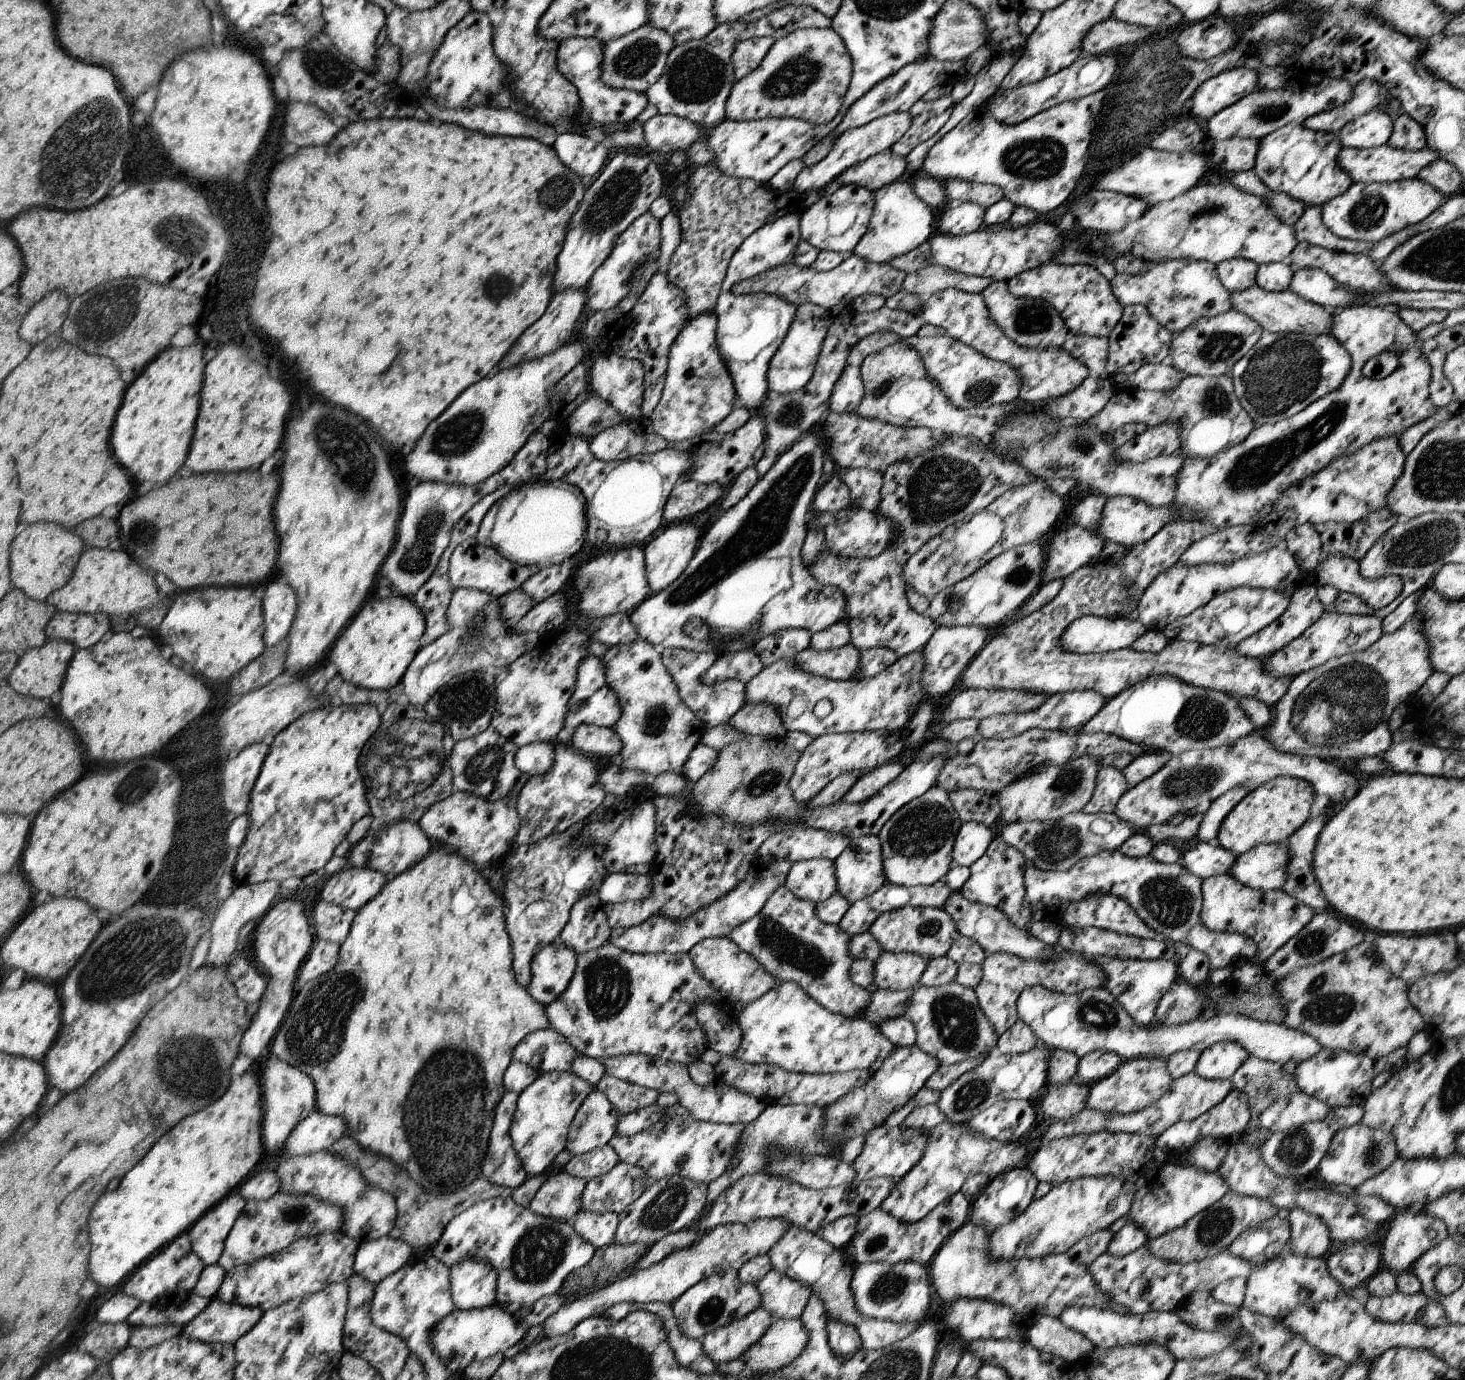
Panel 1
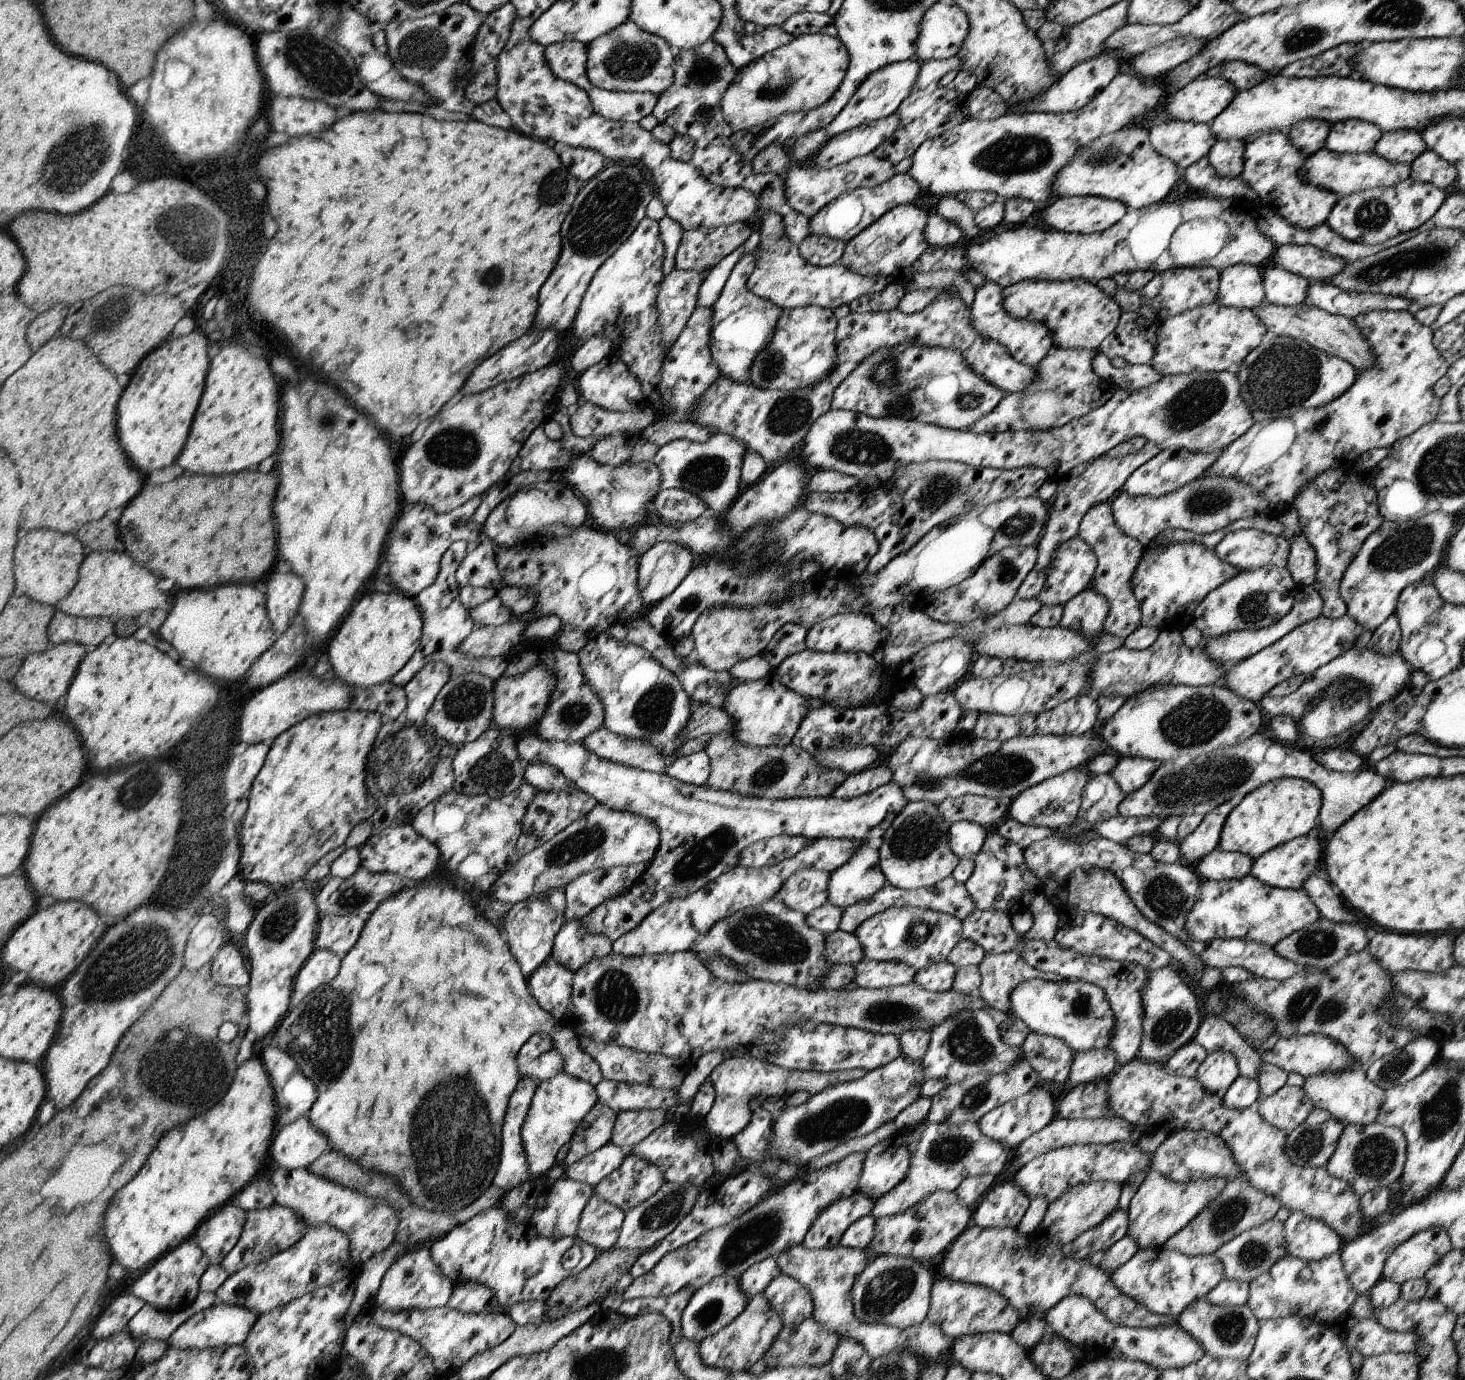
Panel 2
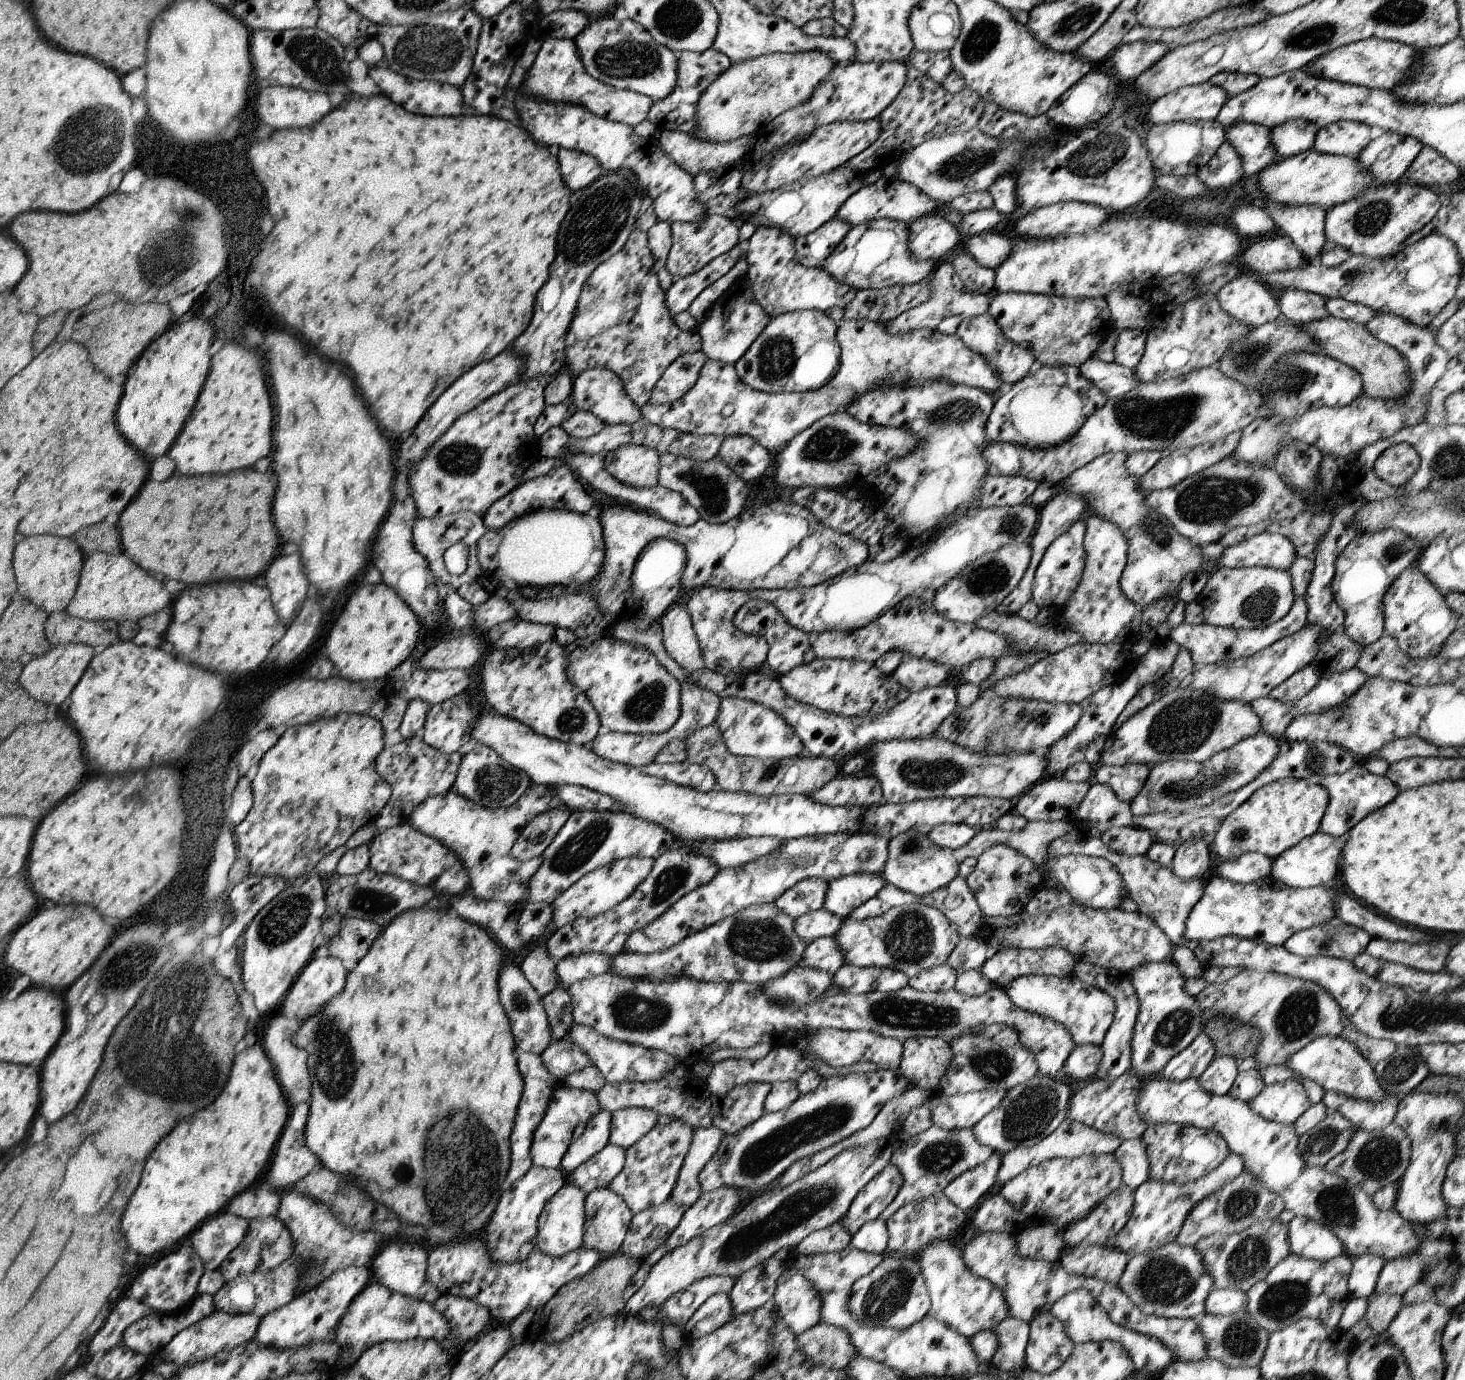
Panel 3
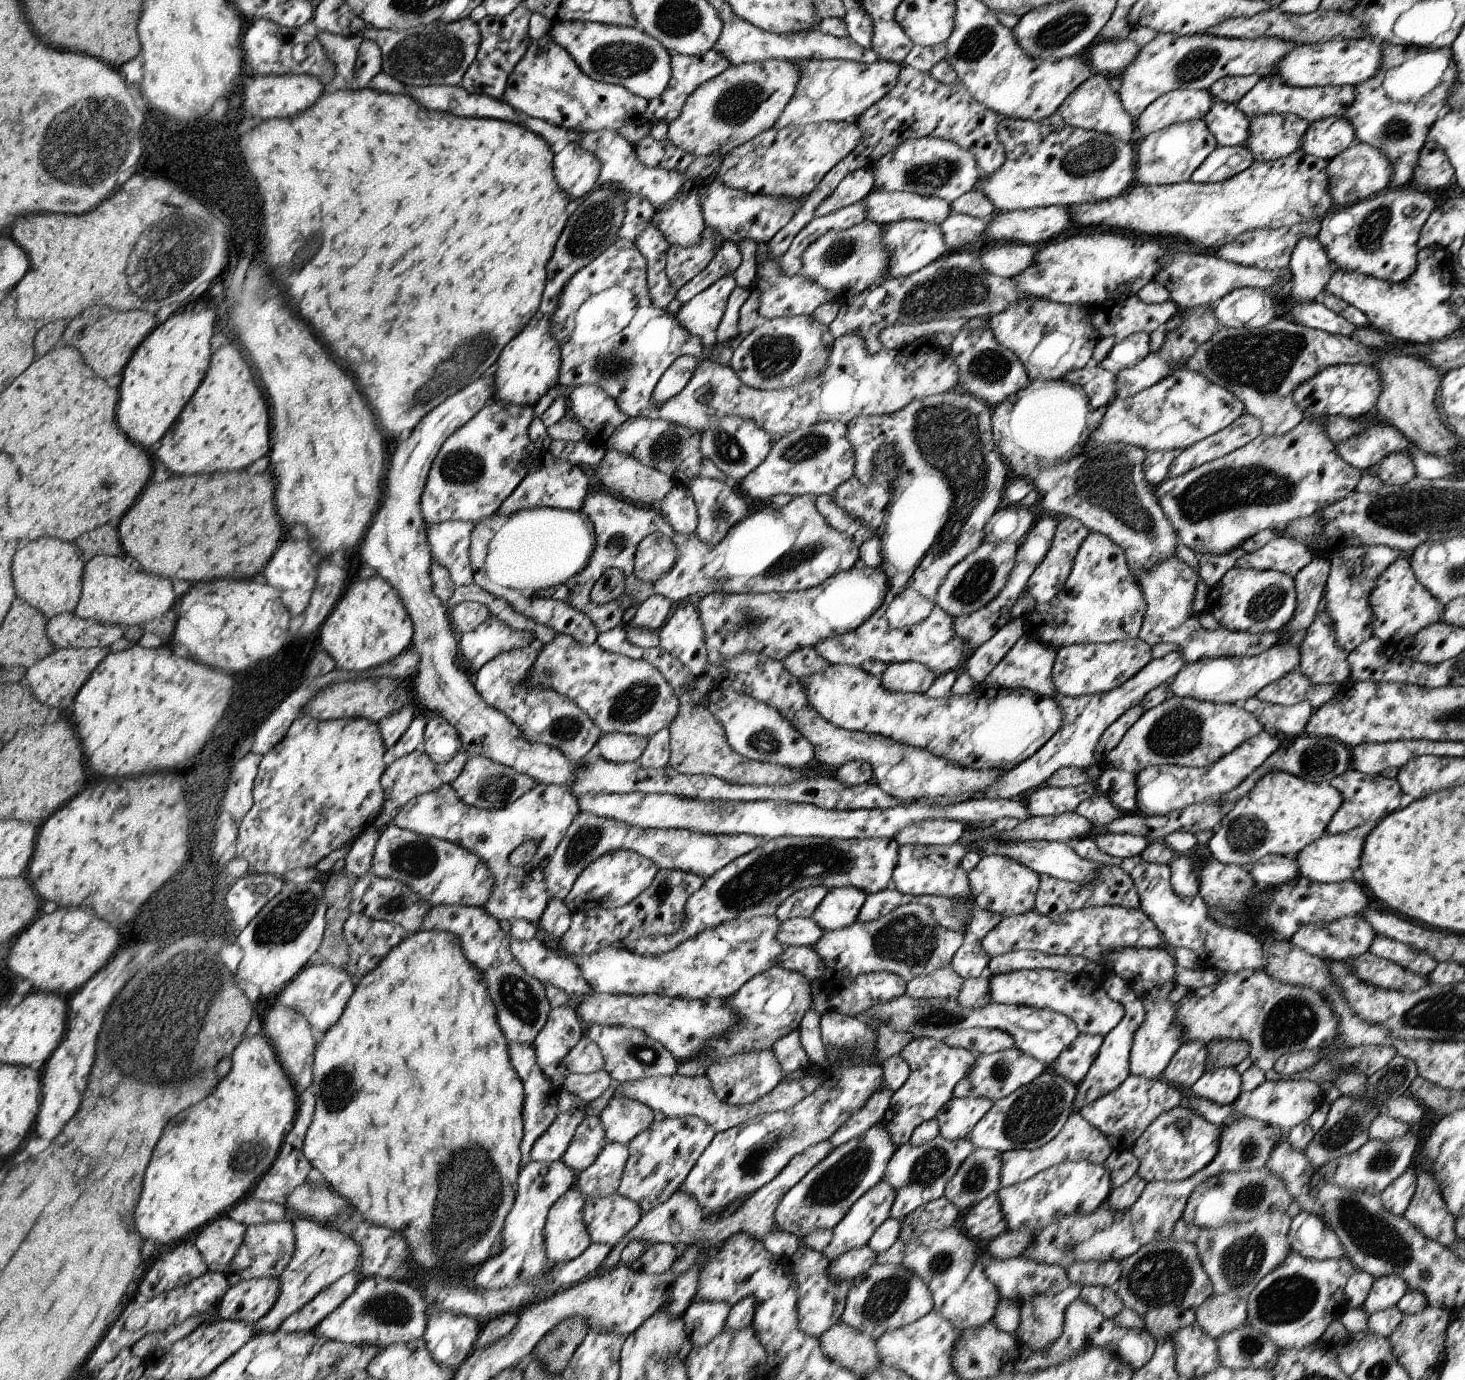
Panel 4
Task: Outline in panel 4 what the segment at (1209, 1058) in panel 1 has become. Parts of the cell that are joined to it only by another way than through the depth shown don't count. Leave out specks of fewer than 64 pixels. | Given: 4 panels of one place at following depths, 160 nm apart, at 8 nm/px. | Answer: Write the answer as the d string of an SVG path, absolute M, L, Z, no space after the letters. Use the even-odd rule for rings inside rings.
M1236 1067L1214 1068L1208 1070L1188 1091L1216 1104L1233 1104L1241 1094L1241 1075Z

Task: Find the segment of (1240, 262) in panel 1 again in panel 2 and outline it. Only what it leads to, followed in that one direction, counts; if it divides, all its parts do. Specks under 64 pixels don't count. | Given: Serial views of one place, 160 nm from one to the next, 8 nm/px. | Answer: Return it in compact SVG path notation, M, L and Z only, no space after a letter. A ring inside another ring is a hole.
M1249 263L1230 266L1220 273L1217 301L1226 307L1253 311L1266 299L1263 267Z

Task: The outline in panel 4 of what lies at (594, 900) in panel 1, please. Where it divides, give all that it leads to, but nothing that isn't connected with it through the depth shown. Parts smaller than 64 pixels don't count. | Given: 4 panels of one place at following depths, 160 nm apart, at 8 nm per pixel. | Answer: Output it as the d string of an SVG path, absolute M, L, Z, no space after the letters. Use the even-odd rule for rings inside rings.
M500 920L499 922L502 930L505 930L505 933L508 934L510 950L513 952L514 958L518 959L521 966L533 978L540 980L540 982L546 982L546 984L552 984L552 986L556 986L560 990L564 990L575 1009L584 1000L584 996L588 996L588 994L593 992L586 978L582 976L582 970L577 968L574 962L560 948L556 948L555 950L547 948L546 944L540 940L540 937L532 938L532 940L516 940L510 934L511 923L508 920Z

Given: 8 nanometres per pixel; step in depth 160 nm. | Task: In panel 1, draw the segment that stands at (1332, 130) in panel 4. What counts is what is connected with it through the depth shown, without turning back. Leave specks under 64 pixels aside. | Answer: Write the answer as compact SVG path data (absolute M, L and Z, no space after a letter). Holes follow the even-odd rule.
M1378 110L1358 115L1338 132L1343 147L1369 149L1386 145L1393 131L1394 120Z

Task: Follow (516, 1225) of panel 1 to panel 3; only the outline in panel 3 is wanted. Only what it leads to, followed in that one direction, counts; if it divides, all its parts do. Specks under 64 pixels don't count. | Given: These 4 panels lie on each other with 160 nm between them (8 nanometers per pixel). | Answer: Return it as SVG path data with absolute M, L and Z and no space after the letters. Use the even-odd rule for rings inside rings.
M484 1233L470 1236L462 1242L440 1244L428 1250L428 1270L426 1277L430 1284L436 1284L442 1295L474 1298L478 1304L490 1310L492 1324L508 1326L521 1317L527 1309L536 1309L545 1305L554 1294L574 1278L580 1278L594 1269L604 1258L598 1250L584 1246L562 1256L553 1256L532 1250L526 1260L520 1262L494 1262L490 1260L490 1246Z

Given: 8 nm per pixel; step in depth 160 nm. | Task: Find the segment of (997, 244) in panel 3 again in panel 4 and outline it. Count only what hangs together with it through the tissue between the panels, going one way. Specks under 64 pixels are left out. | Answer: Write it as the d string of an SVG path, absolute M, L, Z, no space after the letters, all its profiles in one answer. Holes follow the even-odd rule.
M1008 243L992 250L990 246L980 250L981 261L989 274L1001 278L1014 278L1024 268L1028 268L1036 256L1041 245L1026 245L1021 243Z

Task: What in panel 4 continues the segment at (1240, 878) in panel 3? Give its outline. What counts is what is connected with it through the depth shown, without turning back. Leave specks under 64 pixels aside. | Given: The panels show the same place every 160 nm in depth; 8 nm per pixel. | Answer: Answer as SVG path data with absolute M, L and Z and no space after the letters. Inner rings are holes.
M1268 854L1260 858L1252 868L1248 868L1248 872L1260 888L1276 887L1300 878L1296 859L1278 854Z

